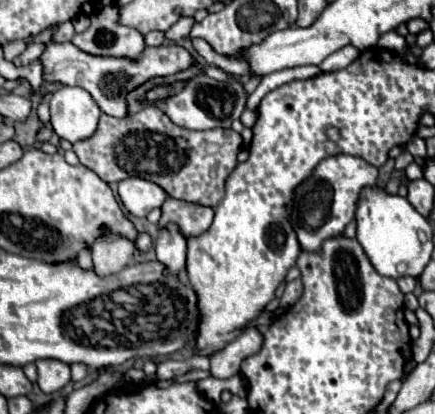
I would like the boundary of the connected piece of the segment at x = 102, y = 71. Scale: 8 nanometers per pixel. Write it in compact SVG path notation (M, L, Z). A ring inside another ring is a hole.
M49 43L45 53L41 55L41 61L43 61L43 69L45 69L43 71L45 81L49 81L49 83L59 81L63 85L83 87L85 91L91 93L91 97L95 99L99 109L107 115L113 115L113 117L125 117L127 115L125 95L131 89L139 87L141 83L145 83L151 77L173 75L181 69L187 69L193 63L191 55L179 45L145 47L139 61L129 61L129 59L115 59L115 57L95 57L95 55L81 51L73 43Z

